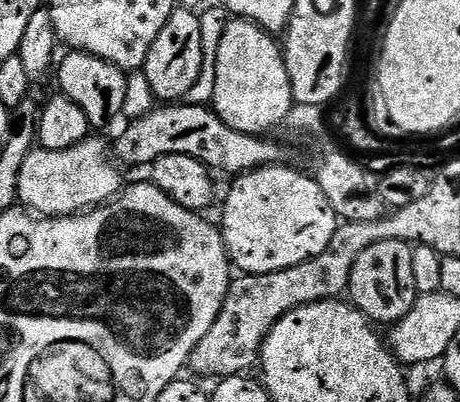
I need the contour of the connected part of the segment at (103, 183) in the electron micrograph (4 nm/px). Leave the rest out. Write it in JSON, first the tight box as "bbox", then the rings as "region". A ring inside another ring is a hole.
{"bbox":[18,138,125,218],"region":[[[88,138],[69,150],[36,147],[25,158],[25,166],[21,166],[19,174],[18,199],[22,207],[40,217],[54,218],[74,216],[114,200],[125,180],[119,177],[120,169],[107,161],[107,152],[109,156],[109,144],[94,138]]]}

